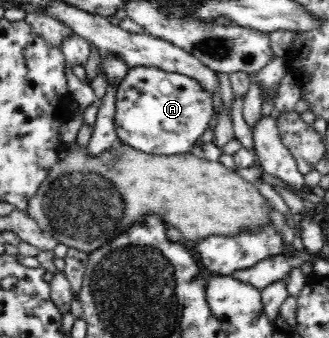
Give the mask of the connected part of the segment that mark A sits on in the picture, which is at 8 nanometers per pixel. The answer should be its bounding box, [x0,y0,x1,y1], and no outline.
[115,67,214,154]

